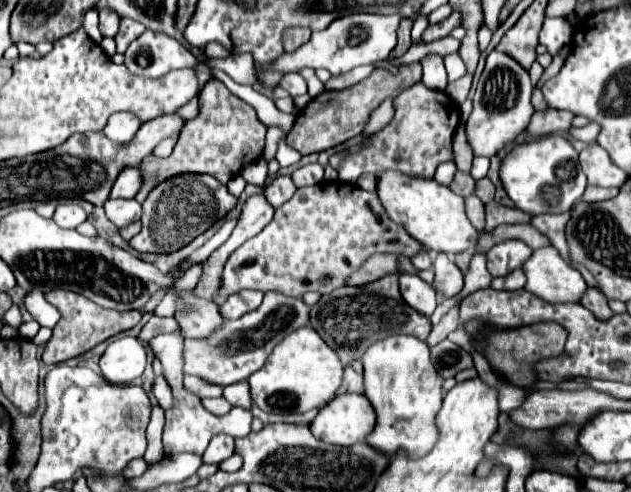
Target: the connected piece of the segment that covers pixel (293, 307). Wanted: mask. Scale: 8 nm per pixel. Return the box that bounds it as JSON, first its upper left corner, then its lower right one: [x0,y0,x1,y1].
[184,290,310,386]

